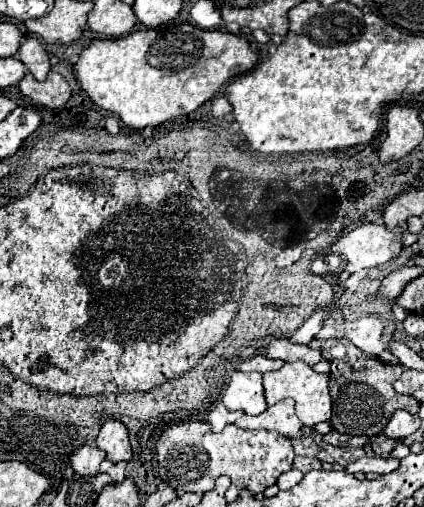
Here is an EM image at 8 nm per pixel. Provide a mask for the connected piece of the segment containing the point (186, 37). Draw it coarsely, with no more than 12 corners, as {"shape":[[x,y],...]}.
{"shape":[[165,24],[93,40],[75,78],[141,130],[195,112],[259,52]]}

